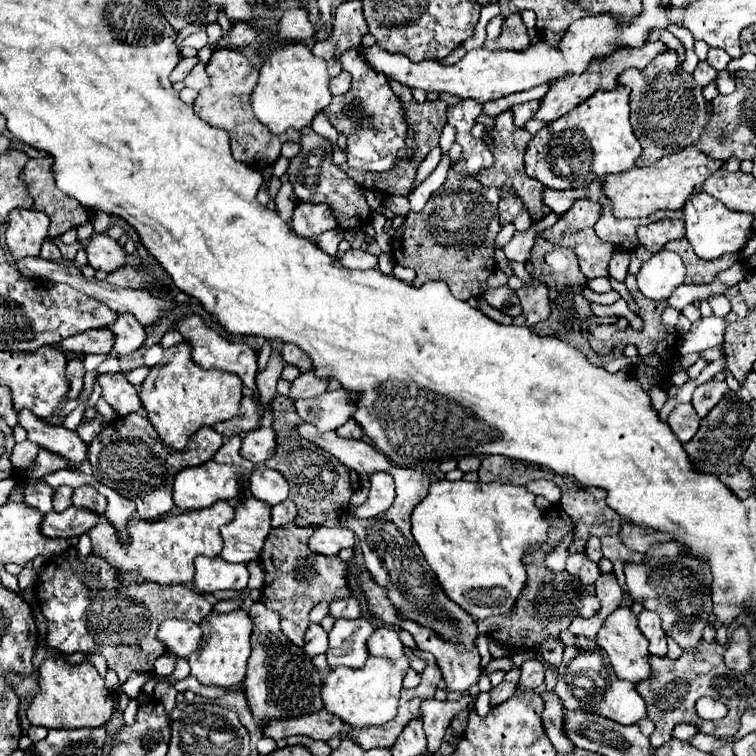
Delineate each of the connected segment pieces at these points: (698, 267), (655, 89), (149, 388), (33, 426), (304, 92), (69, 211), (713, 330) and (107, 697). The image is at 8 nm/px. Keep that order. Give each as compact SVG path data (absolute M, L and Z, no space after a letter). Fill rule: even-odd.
M684 239L670 241L666 245L666 249L672 249L672 251L676 251L682 257L682 261L686 265L686 281L684 283L688 283L688 285L712 283L712 279L716 277L716 273L720 273L722 269L732 267L732 263L736 263L740 259L738 253L732 253L728 257L718 257L716 261L704 261L704 259L696 257L696 253L692 251L692 247Z
M670 49L660 53L654 61L650 61L646 67L644 67L644 73L620 73L618 75L618 83L620 85L626 85L632 89L630 93L630 123L634 127L634 135L638 137L640 145L642 145L642 155L636 159L636 165L642 167L642 165L650 165L654 161L658 161L660 157L668 155L668 153L674 153L686 145L692 145L694 143L694 133L692 133L692 125L704 125L708 123L708 117L712 113L712 107L710 103L702 97L702 87L696 85L694 77L690 73L684 73L680 65L676 65L676 53L672 53Z
M178 343L164 349L162 363L154 367L142 383L140 401L148 411L148 419L154 425L160 439L174 451L186 447L192 433L204 425L216 425L224 419L232 419L238 413L242 399L240 377L222 369L200 369L190 359L188 343Z
M24 409L24 413L18 413L18 423L28 431L28 441L60 455L70 465L80 465L88 459L86 443L78 437L78 433L68 431L62 425L48 425L38 417L32 417L28 409Z
M286 43L272 49L260 67L258 85L254 87L250 101L254 115L272 133L280 135L288 127L304 129L312 123L314 115L320 113L332 99L328 91L330 75L326 71L326 61L316 57L304 43Z
M48 155L30 159L22 169L20 179L28 185L28 193L34 199L34 211L42 211L50 217L50 237L60 237L64 231L88 221L90 213L86 213L76 199L56 189L50 163L52 159Z
M702 317L698 319L686 333L680 335L678 339L678 355L688 355L688 353L702 353L710 347L718 347L724 343L724 333L726 333L726 319L724 317Z
M46 657L39 666L40 690L36 693L28 719L32 725L46 729L80 729L80 727L102 727L114 713L114 693L106 689L104 679L90 663L66 663L64 659Z

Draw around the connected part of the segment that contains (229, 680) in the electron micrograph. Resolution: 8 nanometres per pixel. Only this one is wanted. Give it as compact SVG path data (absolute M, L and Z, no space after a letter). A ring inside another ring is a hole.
M236 609L230 613L208 613L204 621L200 621L202 627L202 645L192 653L188 659L192 675L204 683L204 685L220 685L220 687L232 687L244 681L246 677L246 661L250 657L250 635L252 635L252 619L246 611Z

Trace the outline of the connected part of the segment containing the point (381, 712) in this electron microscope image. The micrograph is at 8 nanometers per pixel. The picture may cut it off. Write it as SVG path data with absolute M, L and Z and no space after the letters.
M404 655L396 661L384 657L368 657L362 669L332 669L322 687L324 707L336 713L344 723L352 727L378 727L388 723L396 715L402 679L410 669L410 659Z

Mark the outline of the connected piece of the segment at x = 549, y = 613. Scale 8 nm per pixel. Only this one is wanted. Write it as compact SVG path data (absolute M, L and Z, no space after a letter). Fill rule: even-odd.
M530 567L528 569L528 581L524 591L520 593L512 613L508 615L498 615L498 617L490 617L486 621L478 621L478 633L486 633L488 637L500 641L502 645L510 645L514 649L534 649L544 637L548 635L560 635L562 631L568 629L570 621L574 617L594 617L600 609L600 603L596 599L594 589L584 589L584 585L580 585L576 581L576 577L572 577L570 573L554 573L548 571L546 567Z

